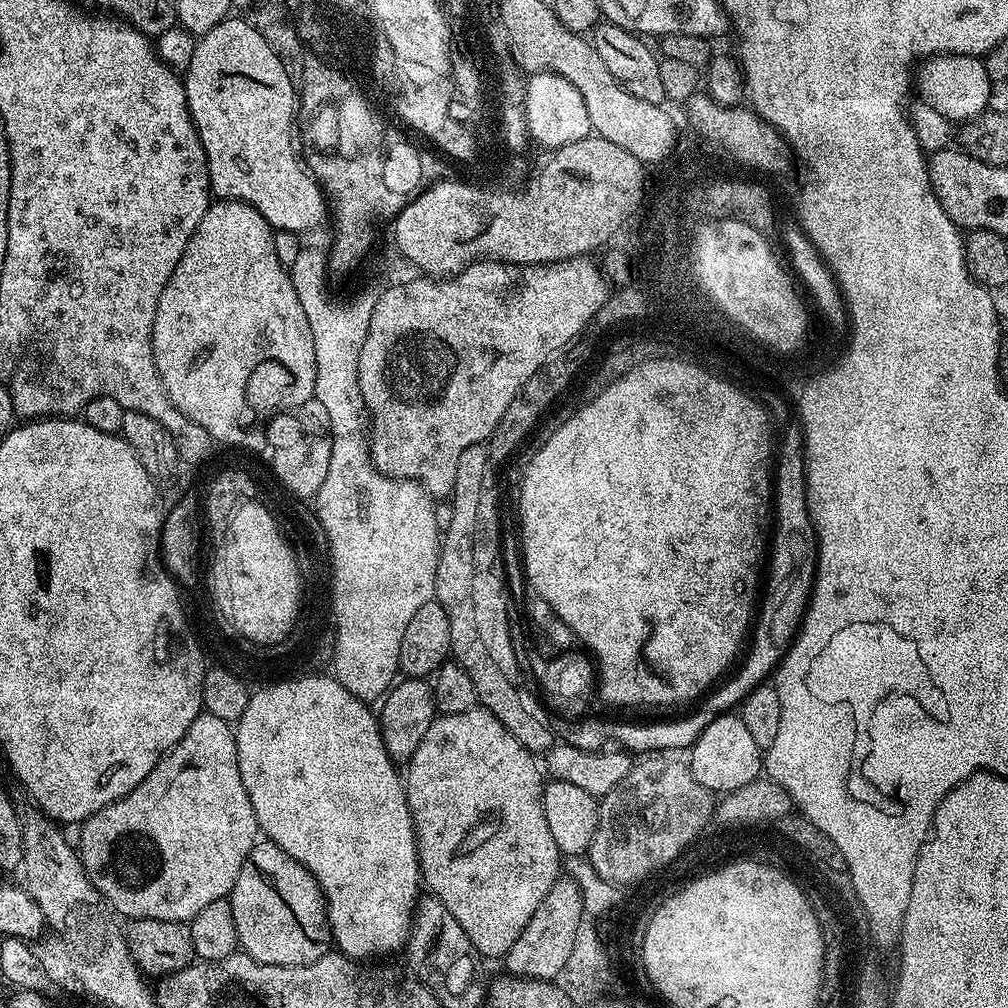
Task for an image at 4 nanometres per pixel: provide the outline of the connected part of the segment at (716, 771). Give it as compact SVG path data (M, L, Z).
M725 714L716 716L714 722L710 722L710 726L706 726L702 730L702 734L692 745L690 745L690 753L692 757L687 757L686 763L692 769L694 778L707 792L715 794L727 794L738 790L742 786L746 786L750 782L754 782L762 772L762 750L758 746L758 742L754 742L754 738L746 730L746 722L742 722L739 714Z

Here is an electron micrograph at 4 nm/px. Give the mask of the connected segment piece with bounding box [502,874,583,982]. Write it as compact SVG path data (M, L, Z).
M566 874L561 875L560 879L554 882L554 886L550 886L550 892L546 894L546 898L542 898L542 902L538 902L538 910L534 910L534 918L530 918L530 922L526 922L526 930L522 930L522 934L518 934L520 952L516 952L515 946L518 946L518 942L514 942L514 946L510 946L507 956L503 957L502 964L508 967L505 969L511 975L523 976L525 980L555 981L556 975L562 970L562 966L566 964L566 960L574 948L582 908L582 890L578 890L578 882L574 882Z

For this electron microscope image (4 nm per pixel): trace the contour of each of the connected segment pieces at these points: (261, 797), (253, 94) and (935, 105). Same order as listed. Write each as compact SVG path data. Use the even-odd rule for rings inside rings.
M326 674L323 680L300 680L300 684L280 684L277 688L268 688L268 692L260 692L260 696L252 700L252 708L246 710L244 724L239 724L234 730L238 746L238 770L242 774L242 786L246 786L246 794L250 798L250 806L254 806L259 831L282 850L286 850L290 858L310 870L310 874L324 891L324 902L328 906L328 924L332 928L335 947L345 956L351 956L361 962L369 958L380 958L383 952L405 947L418 901L416 891L420 892L422 888L422 877L416 859L415 829L412 827L412 815L408 809L408 796L404 792L402 776L397 765L393 764L386 754L377 713L368 708L371 707L365 701L350 694L346 686L339 684L335 675Z
M229 18L222 21L218 26L214 26L209 32L205 32L203 36L197 39L194 58L190 61L188 69L182 74L182 79L186 90L186 98L188 99L188 109L206 154L208 177L210 178L211 195L213 197L222 200L241 200L250 206L254 206L254 210L258 210L258 214L262 214L262 218L266 218L266 222L271 224L273 229L281 232L305 234L304 232L318 227L323 220L326 220L326 201L323 192L320 190L320 185L317 184L311 172L302 163L298 152L296 156L295 150L292 149L292 119L295 121L298 116L296 88L291 84L289 75L286 74L284 66L279 62L278 56L274 54L270 43L266 42L264 37L258 34L257 30L254 30L246 21L239 18Z
M937 54L927 57L919 68L914 76L915 91L916 88L920 91L919 99L927 107L944 116L948 122L973 120L989 107L992 83L988 77L988 65L981 57ZM919 68L920 73L918 73Z

